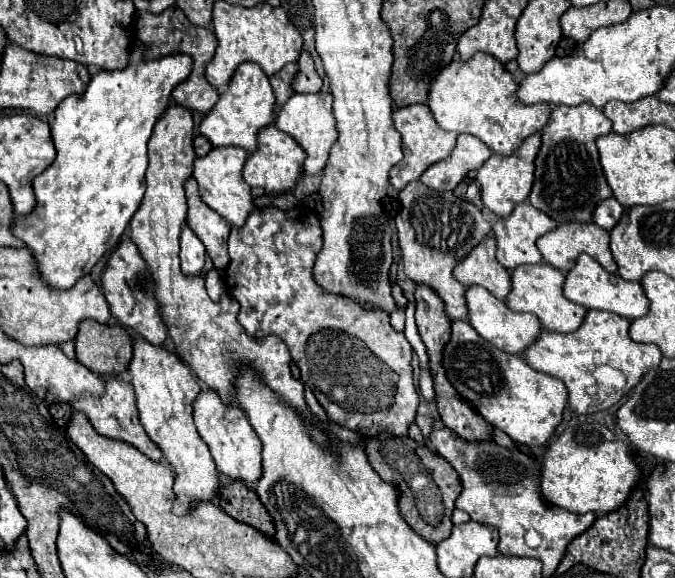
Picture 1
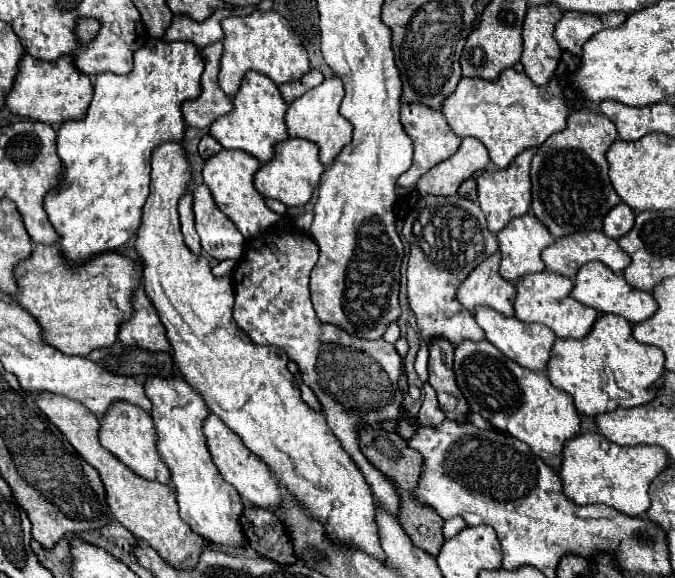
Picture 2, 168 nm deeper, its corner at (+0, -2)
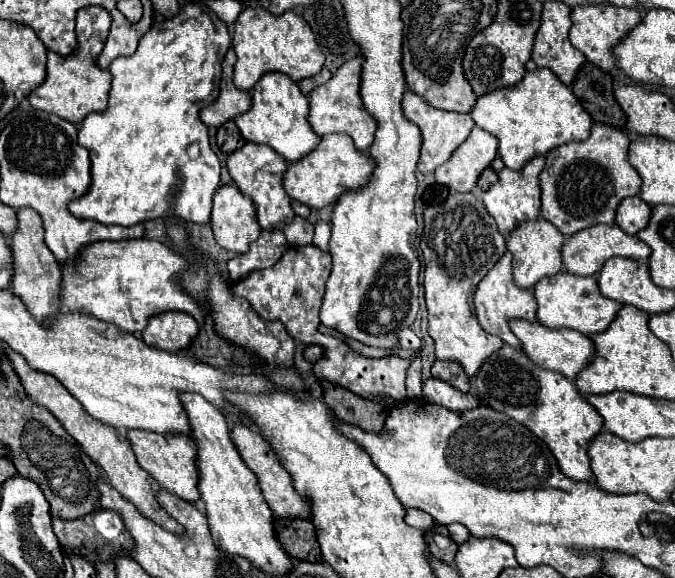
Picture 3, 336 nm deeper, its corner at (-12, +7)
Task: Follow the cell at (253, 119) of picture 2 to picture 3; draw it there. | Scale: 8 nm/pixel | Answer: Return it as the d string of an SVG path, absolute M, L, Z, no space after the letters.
M268 72L260 78L260 82L252 90L252 108L234 122L248 142L268 144L288 162L304 158L320 142L320 136L312 130L308 122L308 98L300 92L296 82L280 72Z

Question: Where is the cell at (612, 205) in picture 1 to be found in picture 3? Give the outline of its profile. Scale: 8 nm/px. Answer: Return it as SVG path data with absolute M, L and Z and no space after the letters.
M640 196L624 198L616 210L616 224L628 234L638 234L644 226L648 226L650 212L650 206Z

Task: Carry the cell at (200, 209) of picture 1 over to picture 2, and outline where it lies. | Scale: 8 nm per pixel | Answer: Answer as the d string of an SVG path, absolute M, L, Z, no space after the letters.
M194 185L192 197L194 197L192 203L194 221L202 249L210 253L216 261L224 259L238 261L244 255L246 239L240 235L236 225L216 207L206 185Z

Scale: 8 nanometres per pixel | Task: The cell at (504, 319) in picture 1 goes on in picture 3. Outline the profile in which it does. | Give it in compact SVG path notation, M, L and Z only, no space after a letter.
M512 320L510 322L510 330L514 332L514 336L522 342L524 346L524 352L526 356L540 368L546 368L546 370L554 370L554 372L560 372L564 374L568 380L576 380L578 378L578 372L588 366L594 358L594 344L588 336L584 334L578 334L578 332L572 332L568 328L562 328L562 330L552 330L552 328L546 328L542 326L540 322L526 322L526 320Z

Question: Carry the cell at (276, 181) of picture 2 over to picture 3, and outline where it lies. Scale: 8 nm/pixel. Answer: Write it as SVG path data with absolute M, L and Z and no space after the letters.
M328 134L322 138L316 150L294 164L288 164L288 170L284 174L284 190L290 198L302 202L308 208L324 208L336 204L344 192L366 186L372 172L374 160L370 154L356 150L348 134Z

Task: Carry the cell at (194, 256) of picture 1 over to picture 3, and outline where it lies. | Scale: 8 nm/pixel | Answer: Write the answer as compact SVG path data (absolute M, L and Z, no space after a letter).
M184 2L180 6L180 12L162 22L162 24L154 24L148 34L144 34L144 38L140 38L140 44L138 44L138 50L132 54L132 56L120 56L116 58L112 64L110 64L110 72L112 72L112 88L110 88L110 102L108 102L108 108L100 114L88 114L84 118L84 122L80 124L80 130L78 130L78 142L80 146L88 148L90 150L90 162L92 162L92 186L90 190L70 202L70 212L78 218L88 218L88 220L96 220L96 222L104 222L104 224L118 224L118 226L134 226L134 224L140 224L140 222L146 222L146 220L152 220L152 218L162 218L162 216L178 216L182 220L190 220L190 222L196 222L196 224L206 224L210 222L210 208L212 208L212 196L220 184L220 162L218 162L218 156L214 154L214 150L210 148L210 140L208 140L208 126L200 120L200 110L208 104L212 104L216 98L218 98L218 86L220 86L220 78L222 78L222 60L230 48L230 34L228 34L228 26L216 18L216 22L212 20L216 18L204 4L198 4L198 2Z

